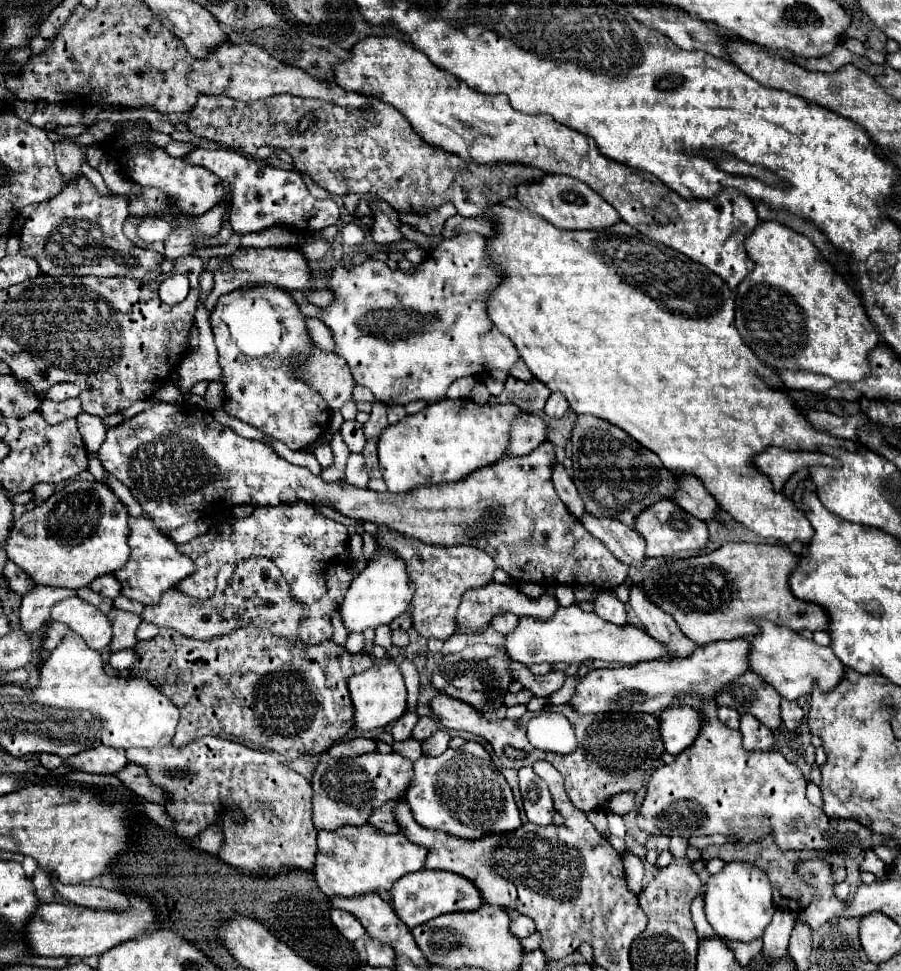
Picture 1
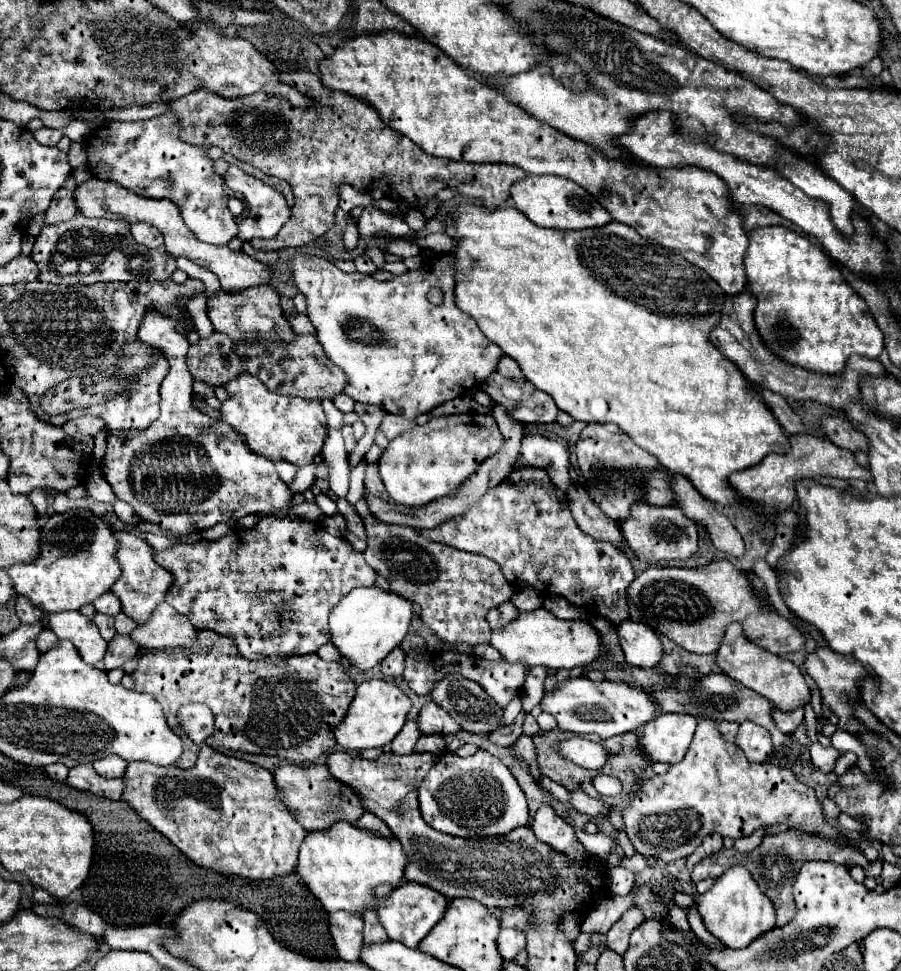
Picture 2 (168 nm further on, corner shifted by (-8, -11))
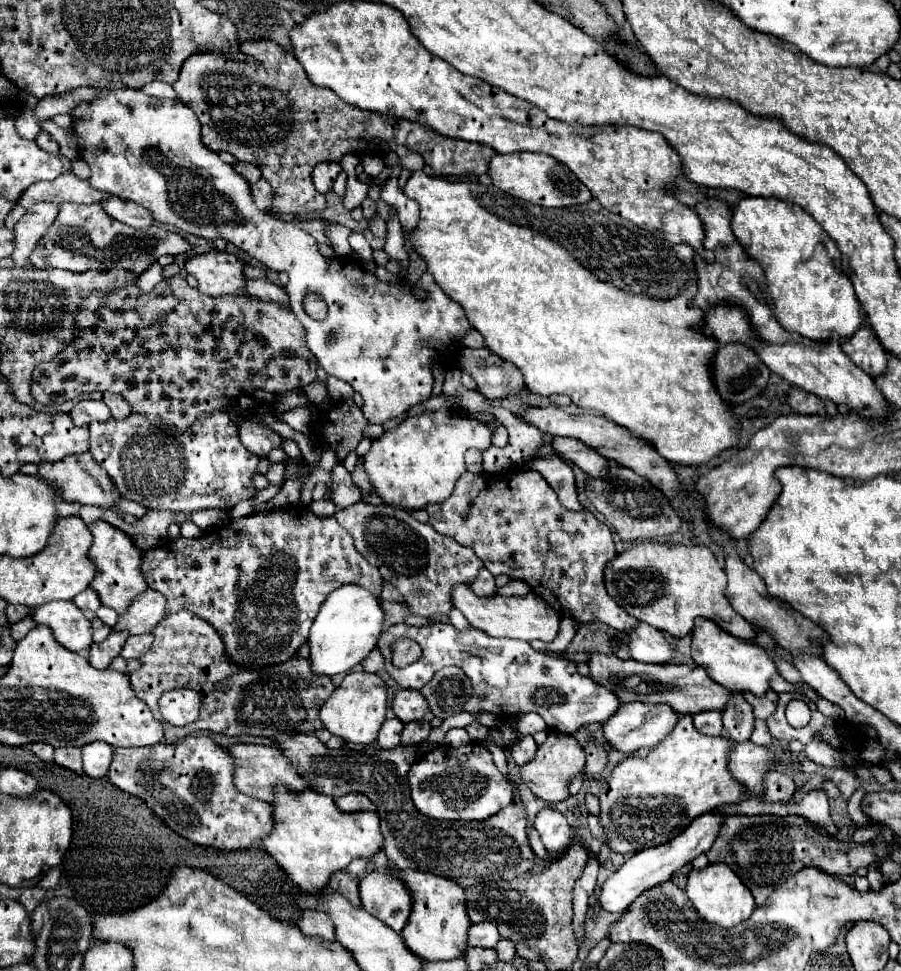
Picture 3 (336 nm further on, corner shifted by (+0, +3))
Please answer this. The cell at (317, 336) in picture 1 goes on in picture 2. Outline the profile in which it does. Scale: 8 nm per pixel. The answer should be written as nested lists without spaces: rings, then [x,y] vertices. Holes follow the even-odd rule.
[[[293,312],[293,314],[287,314],[287,318],[289,318],[289,322],[291,322],[291,326],[295,328],[297,334],[301,334],[301,336],[317,336],[315,326],[313,326],[311,320],[307,318],[307,314],[297,314],[297,312]]]

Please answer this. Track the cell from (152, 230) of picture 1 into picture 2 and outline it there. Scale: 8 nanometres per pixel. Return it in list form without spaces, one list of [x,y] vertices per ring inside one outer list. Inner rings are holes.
[[[133,224],[131,226],[131,234],[139,244],[143,244],[147,248],[163,246],[163,234],[157,228],[149,226],[149,224]]]

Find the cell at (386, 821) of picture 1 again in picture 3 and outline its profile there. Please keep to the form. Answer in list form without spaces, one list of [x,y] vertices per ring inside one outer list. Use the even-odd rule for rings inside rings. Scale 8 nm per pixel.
[[[355,792],[337,798],[335,804],[337,804],[343,812],[359,812],[359,810],[375,812],[375,804],[373,804],[367,796],[363,796],[363,794],[355,794]]]

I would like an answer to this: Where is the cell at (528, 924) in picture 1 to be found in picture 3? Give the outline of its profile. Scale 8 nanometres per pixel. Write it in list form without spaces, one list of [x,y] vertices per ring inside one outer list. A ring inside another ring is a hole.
[[[479,922],[473,924],[467,932],[467,944],[469,946],[479,946],[479,948],[493,948],[499,940],[499,932],[495,930],[493,922]]]

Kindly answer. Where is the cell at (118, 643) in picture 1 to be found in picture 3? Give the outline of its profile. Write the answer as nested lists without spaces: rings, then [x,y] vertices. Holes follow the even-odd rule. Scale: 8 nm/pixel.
[[[113,632],[105,642],[101,644],[91,644],[91,652],[89,652],[89,662],[95,668],[109,668],[109,664],[113,662],[113,658],[119,656],[125,640],[129,634],[123,632]]]

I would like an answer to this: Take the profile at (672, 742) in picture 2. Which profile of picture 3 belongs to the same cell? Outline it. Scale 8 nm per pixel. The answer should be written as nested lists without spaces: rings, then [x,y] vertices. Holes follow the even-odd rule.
[[[629,702],[629,704],[621,704],[619,710],[603,724],[603,734],[611,748],[615,748],[617,752],[623,752],[623,754],[633,754],[641,746],[653,748],[655,744],[659,744],[675,728],[677,720],[679,720],[679,716],[669,706],[651,706],[647,702]]]

